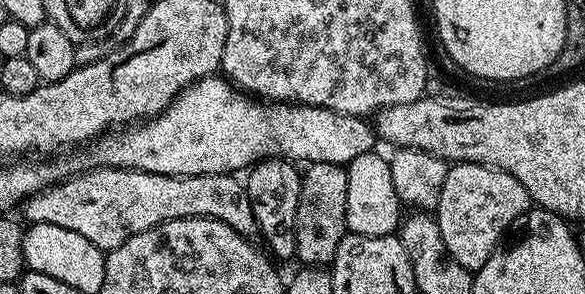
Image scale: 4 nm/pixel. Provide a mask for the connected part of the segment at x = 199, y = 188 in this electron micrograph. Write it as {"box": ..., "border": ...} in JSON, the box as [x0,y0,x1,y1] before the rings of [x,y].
{"box":[22,166,257,253],"border":[[[97,166],[96,171],[88,171],[85,175],[65,177],[58,183],[53,183],[28,196],[22,204],[25,224],[49,223],[50,225],[62,225],[62,229],[74,229],[74,233],[82,233],[86,241],[90,241],[105,253],[113,251],[118,245],[122,245],[130,237],[142,233],[146,229],[156,227],[168,219],[217,219],[226,225],[230,225],[239,235],[249,237],[257,234],[254,221],[254,209],[250,209],[250,197],[247,186],[240,183],[235,174],[231,175],[159,175],[158,173],[146,173],[135,171],[125,167]]]}

